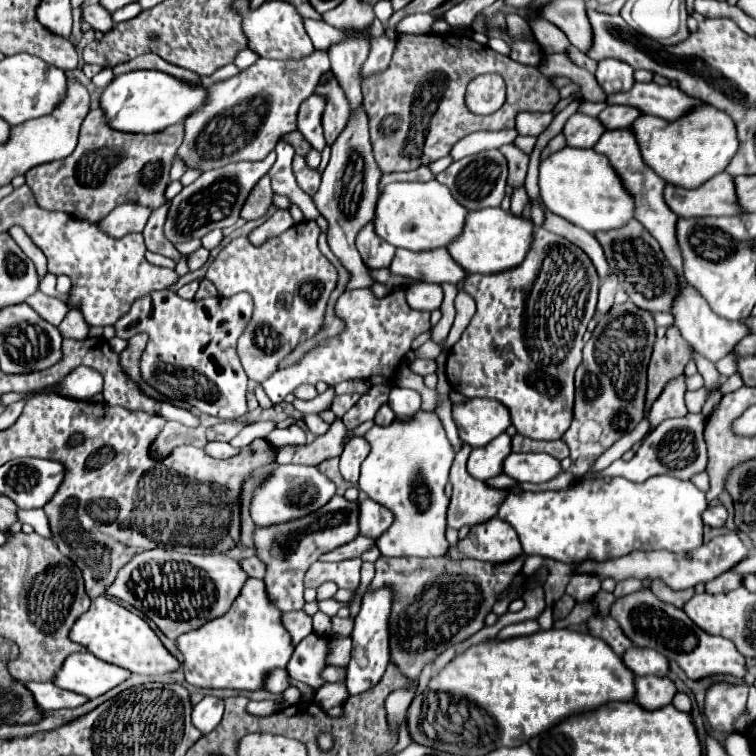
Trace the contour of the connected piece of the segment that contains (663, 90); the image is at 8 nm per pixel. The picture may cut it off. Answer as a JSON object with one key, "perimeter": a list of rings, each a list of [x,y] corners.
{"perimeter":[[[635,82],[629,92],[615,92],[607,96],[607,104],[633,106],[643,114],[653,114],[663,120],[677,120],[699,100],[679,92],[677,86],[659,86],[655,82]]]}

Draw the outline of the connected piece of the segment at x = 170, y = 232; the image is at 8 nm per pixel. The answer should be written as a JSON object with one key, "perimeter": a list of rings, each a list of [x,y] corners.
{"perimeter":[[[271,152],[267,158],[263,158],[259,162],[227,164],[223,168],[201,174],[191,186],[183,188],[171,200],[169,216],[165,222],[165,236],[173,244],[177,244],[177,242],[193,240],[193,238],[203,238],[207,232],[211,232],[215,228],[233,226],[239,220],[239,212],[243,208],[243,202],[247,200],[247,194],[257,184],[257,180],[269,172],[273,162],[275,162],[275,152]]]}

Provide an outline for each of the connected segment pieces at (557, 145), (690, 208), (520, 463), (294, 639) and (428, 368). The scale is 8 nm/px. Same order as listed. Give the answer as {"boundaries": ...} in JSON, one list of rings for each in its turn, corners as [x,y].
{"boundaries":[[[[559,134],[559,136],[555,136],[555,138],[545,146],[545,150],[543,150],[543,154],[541,154],[541,160],[545,160],[547,156],[551,156],[553,152],[557,152],[557,150],[561,150],[561,148],[565,148],[565,138]]],[[[727,172],[713,176],[707,184],[687,190],[667,184],[663,190],[667,206],[677,216],[737,216],[741,214],[733,178]]],[[[515,454],[503,462],[503,474],[517,482],[547,482],[561,472],[561,464],[549,454]]],[[[297,610],[297,612],[283,612],[281,622],[287,628],[287,632],[291,634],[291,644],[293,646],[297,646],[307,634],[313,632],[311,618],[305,612],[301,612],[301,610]]],[[[415,358],[415,360],[409,364],[409,368],[411,368],[415,374],[419,374],[419,376],[427,376],[427,374],[433,374],[433,372],[437,370],[437,364],[435,364],[435,360]]]]}

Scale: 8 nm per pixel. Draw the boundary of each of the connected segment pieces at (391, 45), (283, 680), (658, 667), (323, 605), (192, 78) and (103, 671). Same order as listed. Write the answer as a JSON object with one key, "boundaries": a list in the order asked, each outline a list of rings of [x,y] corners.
{"boundaries":[[[[385,34],[371,40],[369,58],[367,58],[367,62],[363,64],[363,76],[375,74],[375,72],[381,72],[381,70],[387,68],[387,64],[391,62],[391,54],[393,54],[393,50],[395,50],[397,40],[399,40],[399,38],[391,40],[391,38],[385,36]]],[[[275,668],[275,670],[269,670],[265,674],[265,682],[263,682],[263,688],[267,692],[273,692],[273,694],[281,694],[285,688],[287,688],[287,670],[285,668]]],[[[631,646],[621,656],[621,660],[637,676],[647,676],[647,674],[667,676],[669,674],[669,662],[665,660],[665,656],[659,654],[659,652],[655,652],[655,650],[651,650],[651,648]]],[[[329,598],[329,600],[323,600],[323,602],[317,602],[317,606],[319,606],[319,610],[321,610],[323,614],[327,614],[327,616],[335,616],[337,610],[339,610],[341,606],[349,606],[349,604],[347,604],[347,602],[337,602],[337,600]]],[[[143,54],[143,56],[137,56],[135,60],[129,60],[129,62],[123,62],[119,66],[113,68],[113,74],[123,74],[127,70],[159,70],[159,72],[167,72],[169,76],[175,76],[177,80],[187,80],[187,84],[201,84],[199,76],[195,72],[189,72],[189,70],[183,70],[179,66],[173,66],[169,62],[165,62],[163,58],[159,58],[157,54]]],[[[79,652],[71,654],[63,662],[59,672],[53,676],[53,684],[87,698],[95,698],[121,684],[127,676],[129,672],[125,668],[107,664],[89,652]]]]}

